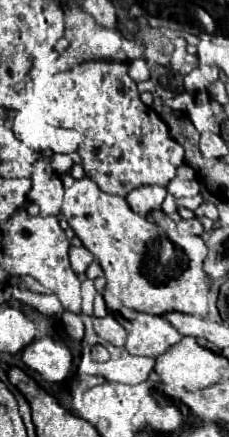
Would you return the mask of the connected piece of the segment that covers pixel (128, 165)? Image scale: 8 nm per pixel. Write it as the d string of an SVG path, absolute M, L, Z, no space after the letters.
M89 60L45 82L41 76L33 76L33 80L37 100L47 118L59 128L73 128L85 136L79 148L85 176L93 178L103 192L127 196L139 186L165 186L175 178L185 152L169 136L165 122L151 108L143 106L137 84L127 74L127 64Z

